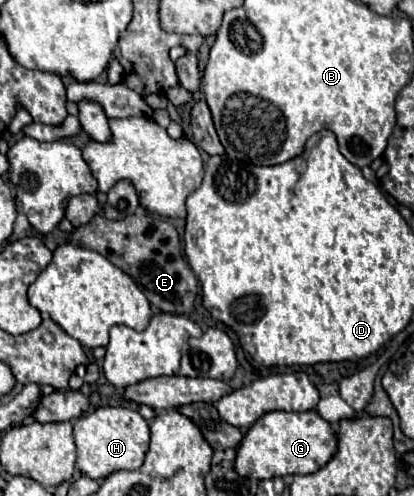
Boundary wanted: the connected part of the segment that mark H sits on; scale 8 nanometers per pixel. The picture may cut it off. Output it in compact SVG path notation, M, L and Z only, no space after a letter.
M104 406L92 414L84 414L74 422L74 444L76 444L76 466L84 476L92 480L104 480L116 470L138 470L144 464L148 450L148 422L130 408Z

